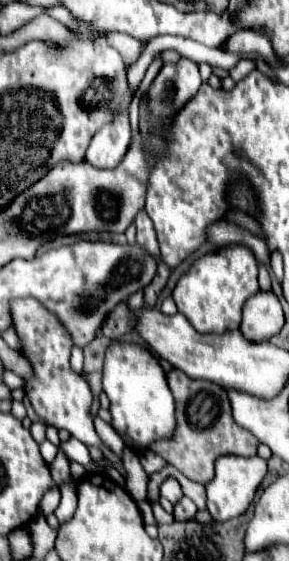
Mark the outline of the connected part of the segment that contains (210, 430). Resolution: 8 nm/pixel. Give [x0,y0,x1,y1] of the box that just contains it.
[150,369,258,485]

